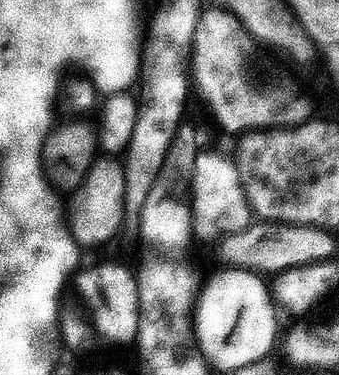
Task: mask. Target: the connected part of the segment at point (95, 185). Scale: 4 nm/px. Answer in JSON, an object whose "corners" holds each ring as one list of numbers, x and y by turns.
{"corners":[[100,157,95,160,84,183,73,192,73,199,70,205,68,203,66,211,67,225,79,248,86,250,106,245,123,232,126,181,126,168,121,160,114,157]]}

